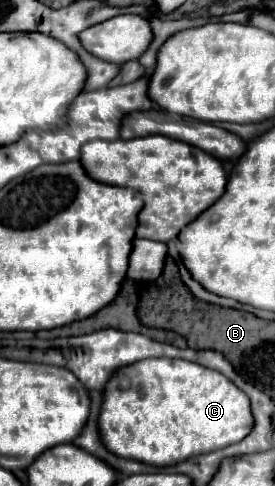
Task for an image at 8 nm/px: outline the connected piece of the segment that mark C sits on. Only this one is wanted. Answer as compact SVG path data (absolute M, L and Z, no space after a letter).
M150 358L118 370L106 386L104 406L100 414L100 434L104 446L122 458L134 458L150 466L174 466L190 456L200 456L216 448L226 448L244 440L254 426L250 398L226 380L218 370L198 366L188 360Z

